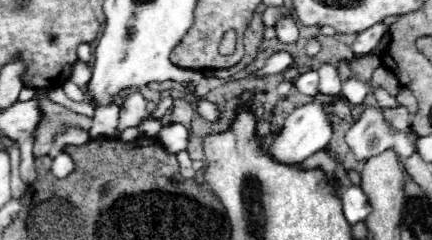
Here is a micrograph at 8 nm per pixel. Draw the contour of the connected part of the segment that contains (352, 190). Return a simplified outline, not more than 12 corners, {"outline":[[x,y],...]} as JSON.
{"outline":[[359,186],[341,194],[343,216],[349,224],[365,220],[371,212]]}

